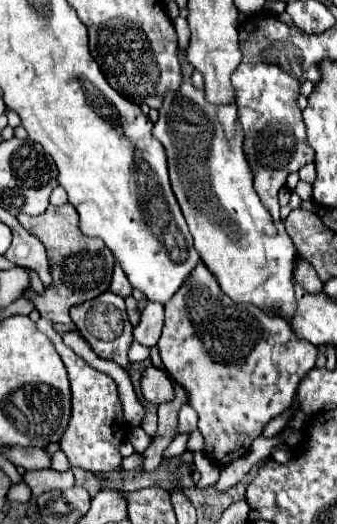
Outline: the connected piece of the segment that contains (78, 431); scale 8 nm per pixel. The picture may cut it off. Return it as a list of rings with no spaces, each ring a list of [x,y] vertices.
[[[39,319],[37,321],[37,329],[43,331],[55,345],[57,353],[61,355],[67,373],[69,373],[69,383],[71,383],[71,393],[73,393],[73,413],[71,413],[71,423],[61,439],[61,449],[65,451],[71,467],[81,467],[87,471],[121,471],[121,457],[118,451],[118,441],[126,438],[127,427],[125,427],[125,419],[121,413],[121,403],[117,397],[117,385],[115,381],[89,367],[79,355],[75,355],[61,339],[61,333],[57,333],[53,329],[53,323],[47,319]]]

